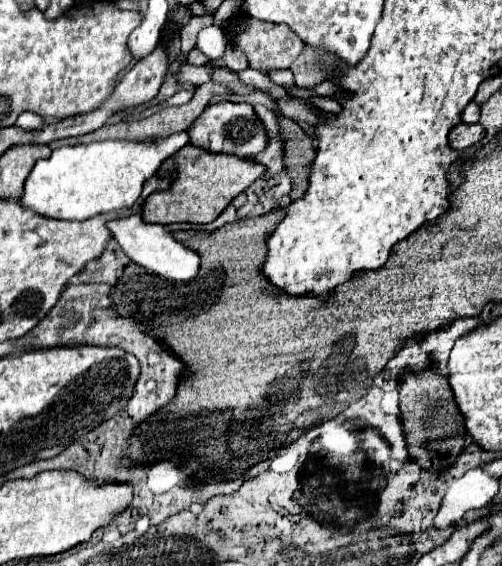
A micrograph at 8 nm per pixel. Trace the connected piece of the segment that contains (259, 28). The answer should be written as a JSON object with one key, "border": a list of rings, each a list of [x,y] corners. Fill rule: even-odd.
{"border":[[[247,18],[247,30],[243,34],[229,34],[229,40],[239,44],[251,68],[261,72],[289,68],[303,50],[303,42],[289,26],[255,18]]]}

